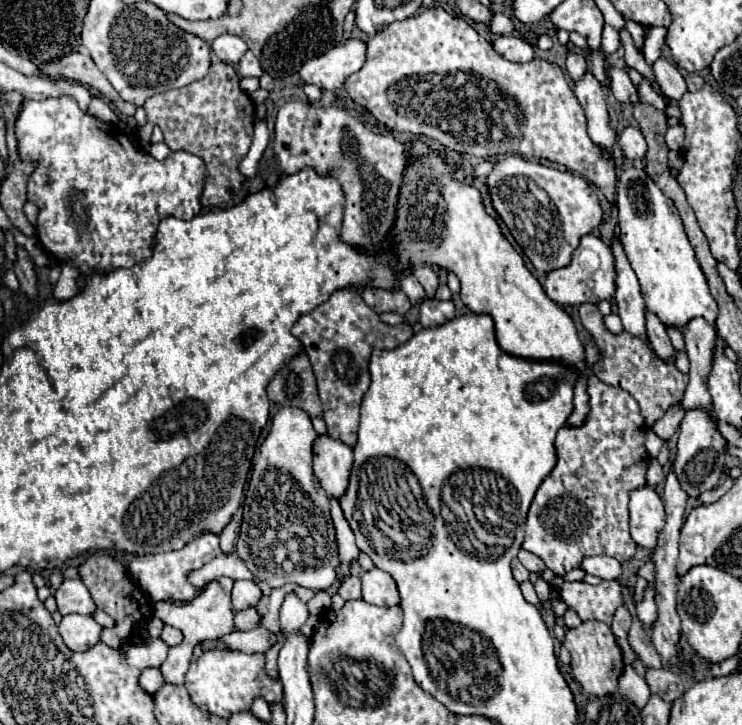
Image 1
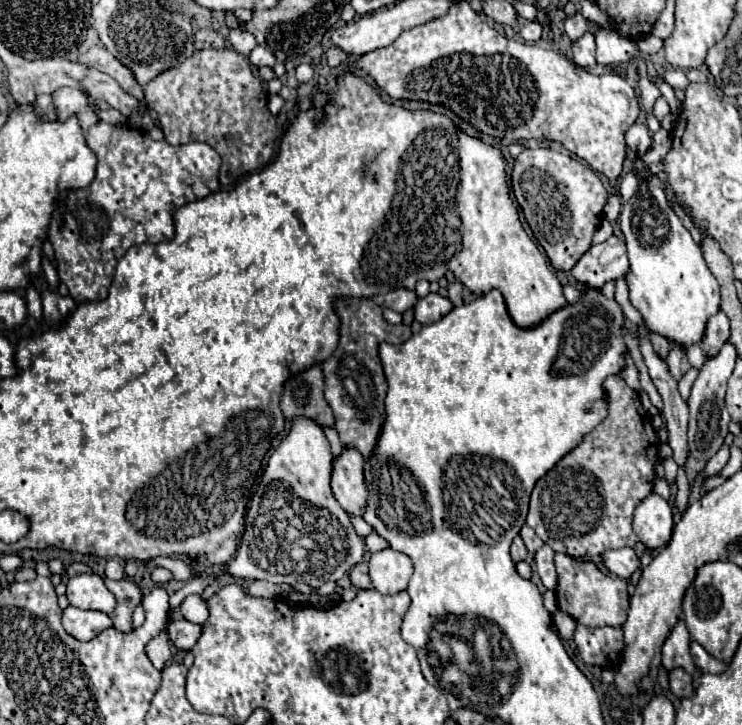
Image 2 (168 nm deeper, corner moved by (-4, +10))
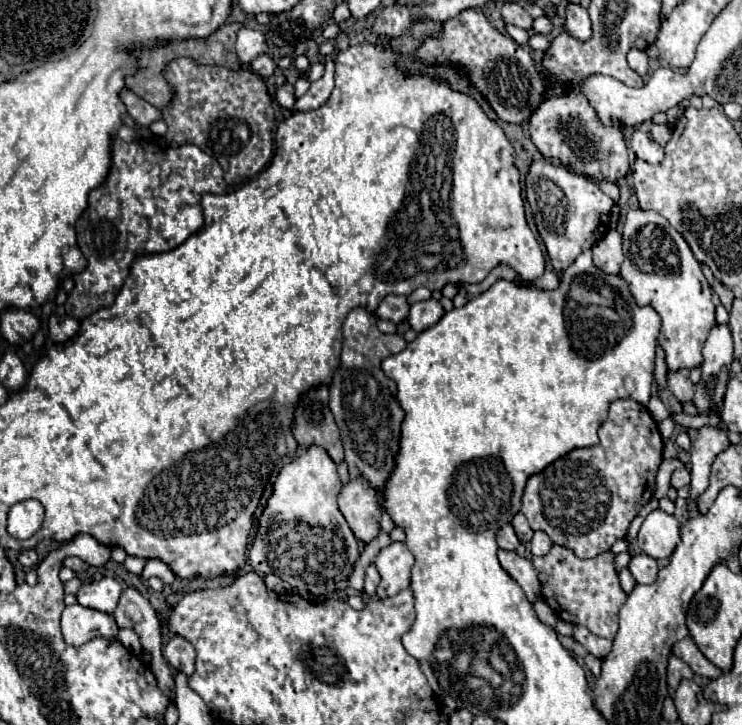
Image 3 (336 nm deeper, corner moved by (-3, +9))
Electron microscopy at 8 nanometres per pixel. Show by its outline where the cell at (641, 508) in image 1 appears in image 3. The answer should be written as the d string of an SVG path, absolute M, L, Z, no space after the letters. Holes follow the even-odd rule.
M661 508L653 510L637 536L637 544L643 554L649 554L651 558L669 558L669 554L675 550L679 542L679 522L675 516L663 512Z

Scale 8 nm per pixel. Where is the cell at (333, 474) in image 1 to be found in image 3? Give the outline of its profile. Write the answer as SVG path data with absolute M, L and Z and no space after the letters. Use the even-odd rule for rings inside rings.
M357 476L349 480L349 484L343 484L337 504L353 534L357 534L357 540L367 544L379 534L377 526L383 510L377 502L377 490L365 476Z

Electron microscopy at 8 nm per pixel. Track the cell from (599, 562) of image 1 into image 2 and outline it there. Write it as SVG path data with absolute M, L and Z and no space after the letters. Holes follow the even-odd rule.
M626 547L626 549L610 549L604 553L604 563L606 567L622 577L622 579L630 579L634 571L640 569L640 559L636 557L634 549L632 547Z

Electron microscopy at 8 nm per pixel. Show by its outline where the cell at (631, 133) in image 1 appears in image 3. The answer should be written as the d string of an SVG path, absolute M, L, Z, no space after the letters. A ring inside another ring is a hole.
M637 128L633 134L631 134L631 142L629 142L631 150L635 152L637 158L649 162L649 164L657 164L661 162L663 158L663 148L651 138L651 134L643 128Z

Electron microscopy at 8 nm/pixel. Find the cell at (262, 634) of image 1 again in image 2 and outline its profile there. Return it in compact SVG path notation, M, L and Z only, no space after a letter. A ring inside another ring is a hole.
M172 619L168 627L170 641L178 651L190 651L196 645L196 639L200 635L200 627L196 623L190 623L186 619Z

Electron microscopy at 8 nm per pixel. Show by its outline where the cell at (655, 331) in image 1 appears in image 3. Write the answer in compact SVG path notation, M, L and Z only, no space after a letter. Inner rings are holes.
M681 368L677 372L669 372L667 374L667 388L677 396L679 402L691 402L693 382L689 380L689 370Z

